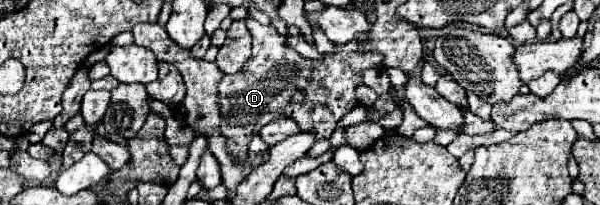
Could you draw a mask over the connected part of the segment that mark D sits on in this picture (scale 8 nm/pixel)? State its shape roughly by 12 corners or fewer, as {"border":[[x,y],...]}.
{"border":[[247,18],[253,56],[223,76],[237,162],[273,118],[329,138],[381,54],[359,34],[309,60]]}

